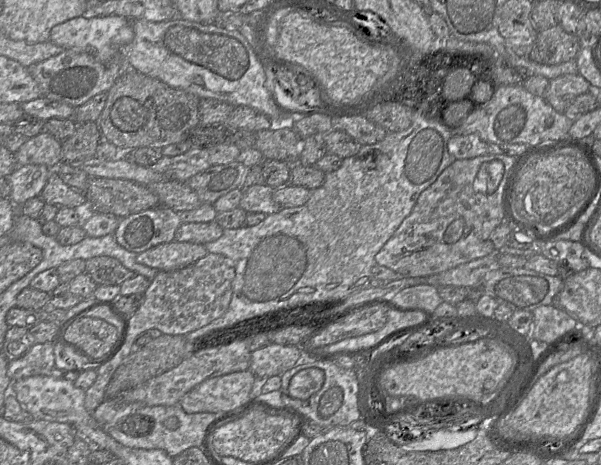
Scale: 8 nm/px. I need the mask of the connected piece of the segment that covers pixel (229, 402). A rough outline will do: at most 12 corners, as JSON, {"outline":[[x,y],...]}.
{"outline":[[250,369],[210,377],[179,405],[223,415],[257,402]]}

